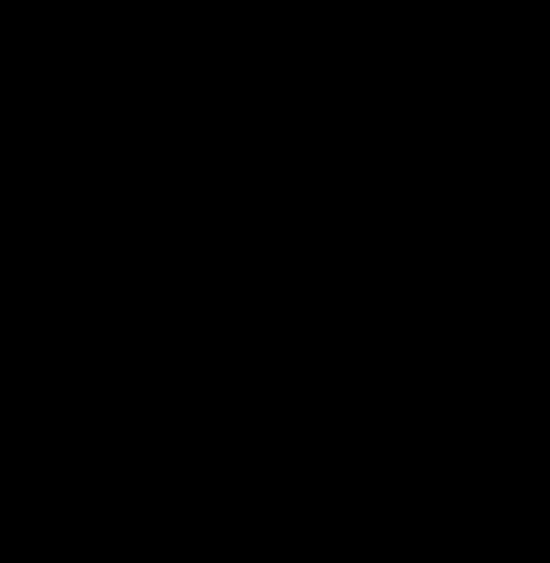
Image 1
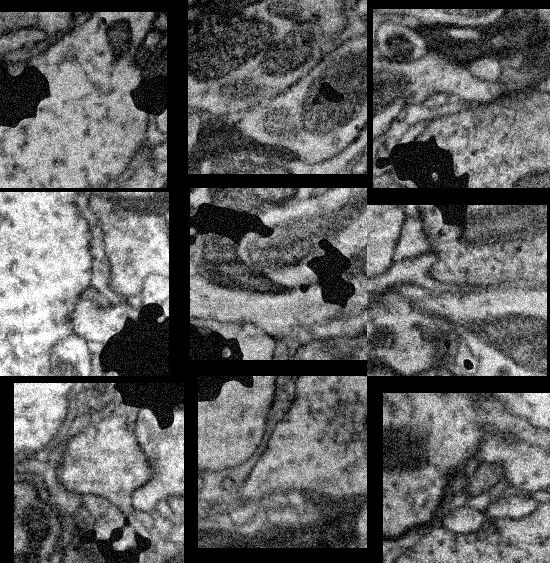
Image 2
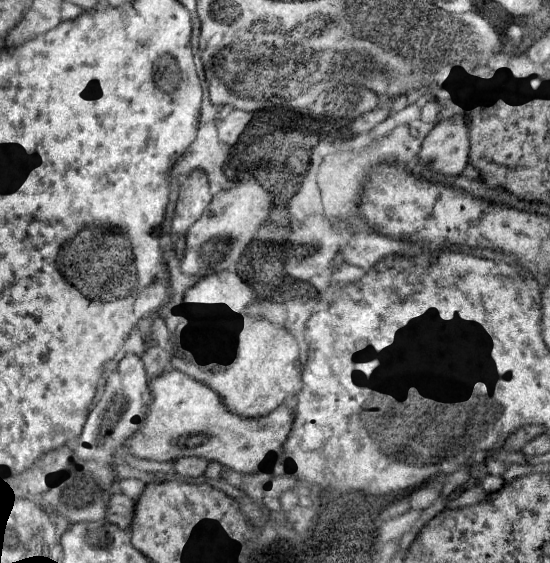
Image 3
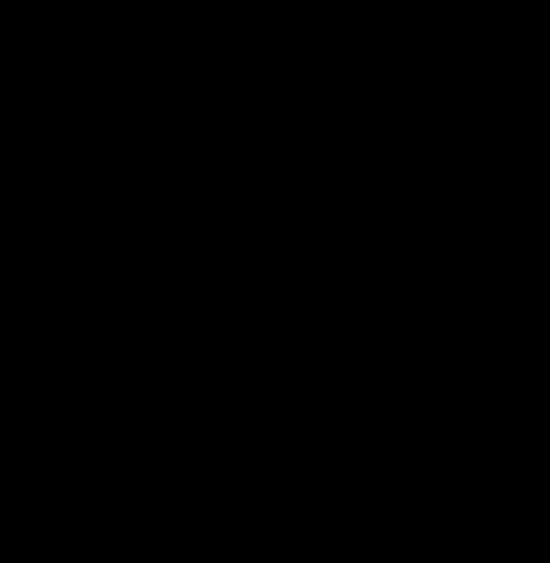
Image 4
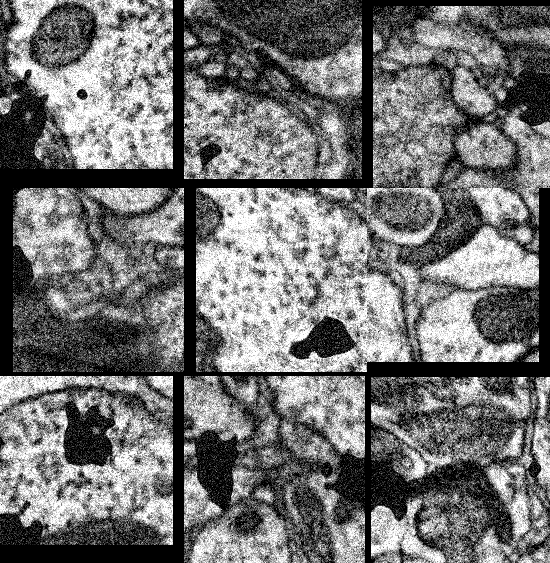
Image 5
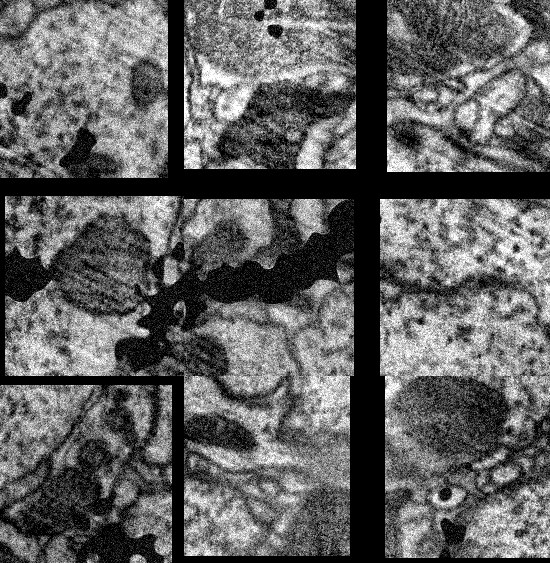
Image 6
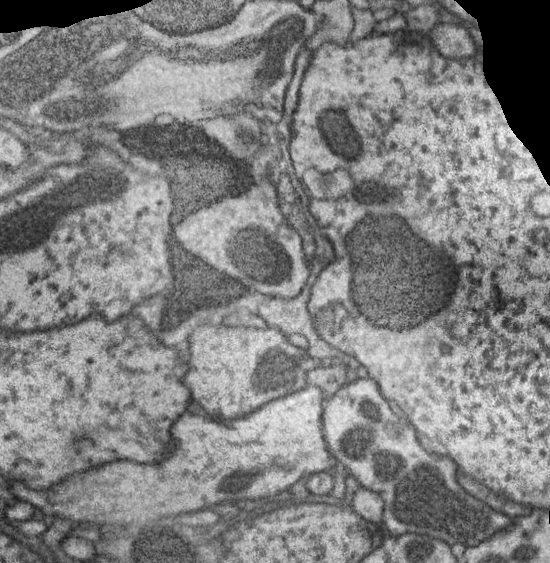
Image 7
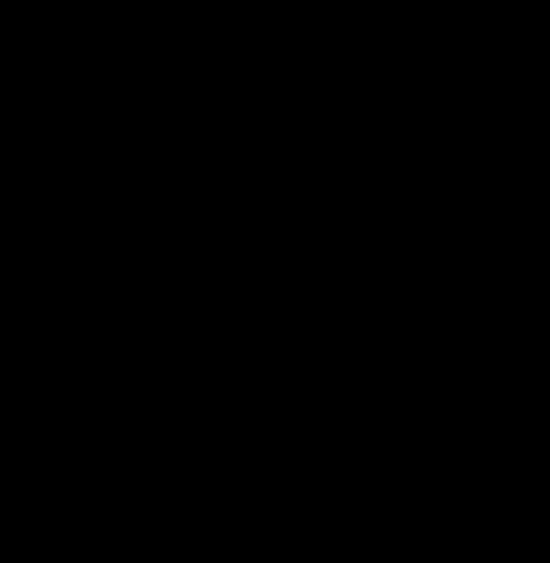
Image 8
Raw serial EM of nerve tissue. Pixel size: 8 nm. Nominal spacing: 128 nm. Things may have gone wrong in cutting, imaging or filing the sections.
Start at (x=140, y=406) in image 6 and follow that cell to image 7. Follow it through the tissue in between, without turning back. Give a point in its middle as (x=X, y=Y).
(x=419, y=491)

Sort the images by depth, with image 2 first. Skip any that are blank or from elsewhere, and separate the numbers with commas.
2, 5, 3, 6, 7

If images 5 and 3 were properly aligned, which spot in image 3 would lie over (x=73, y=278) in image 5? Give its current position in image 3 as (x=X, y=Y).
(x=292, y=492)

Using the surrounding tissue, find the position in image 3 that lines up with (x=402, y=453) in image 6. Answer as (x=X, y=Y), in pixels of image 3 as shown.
(x=384, y=458)

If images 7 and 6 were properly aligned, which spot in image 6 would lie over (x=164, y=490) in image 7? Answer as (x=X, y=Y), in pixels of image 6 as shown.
(x=325, y=456)

